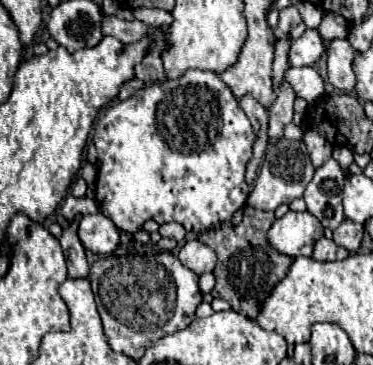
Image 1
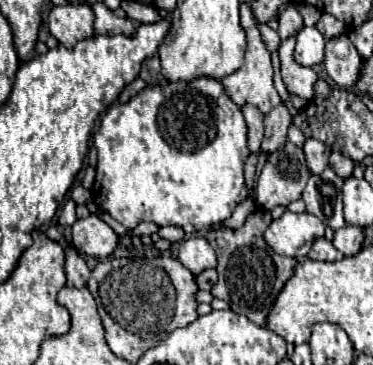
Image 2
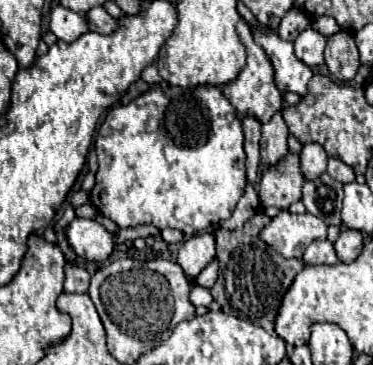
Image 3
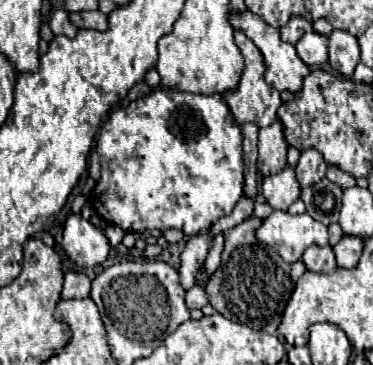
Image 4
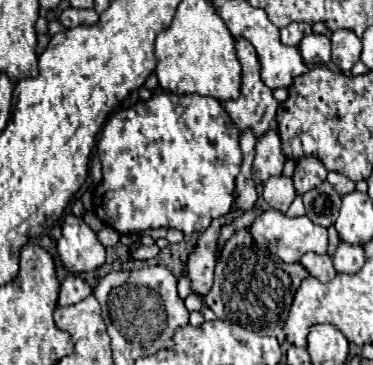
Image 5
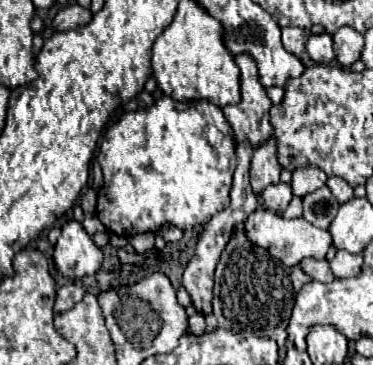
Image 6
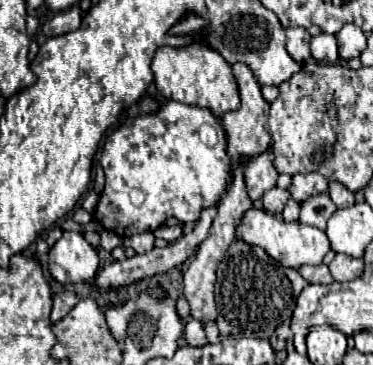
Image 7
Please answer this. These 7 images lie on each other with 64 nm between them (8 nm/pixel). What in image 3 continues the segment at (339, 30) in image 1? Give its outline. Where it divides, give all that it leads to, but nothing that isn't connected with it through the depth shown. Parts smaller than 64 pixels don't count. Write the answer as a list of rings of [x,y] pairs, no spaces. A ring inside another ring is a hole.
[[[328,16],[316,18],[316,20],[312,22],[312,28],[318,30],[322,36],[332,36],[332,34],[336,34],[336,32],[340,30],[338,24],[336,24],[336,20],[334,20],[334,18],[328,18]]]

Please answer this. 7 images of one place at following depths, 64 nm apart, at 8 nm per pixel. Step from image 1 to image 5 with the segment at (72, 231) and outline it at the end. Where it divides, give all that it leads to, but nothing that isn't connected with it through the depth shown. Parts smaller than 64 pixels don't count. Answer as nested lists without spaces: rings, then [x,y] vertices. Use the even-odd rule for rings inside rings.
[[[68,276],[60,286],[58,306],[70,306],[92,294],[92,288],[80,276]]]

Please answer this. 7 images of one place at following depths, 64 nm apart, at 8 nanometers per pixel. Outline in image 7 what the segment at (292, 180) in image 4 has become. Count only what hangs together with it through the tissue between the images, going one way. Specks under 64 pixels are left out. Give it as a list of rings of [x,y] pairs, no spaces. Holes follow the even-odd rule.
[[[272,188],[272,190],[268,190],[264,196],[262,196],[262,206],[264,206],[264,210],[268,212],[268,214],[280,214],[282,212],[282,208],[284,208],[284,204],[288,202],[288,198],[290,198],[290,192],[288,190],[280,190],[280,188]]]

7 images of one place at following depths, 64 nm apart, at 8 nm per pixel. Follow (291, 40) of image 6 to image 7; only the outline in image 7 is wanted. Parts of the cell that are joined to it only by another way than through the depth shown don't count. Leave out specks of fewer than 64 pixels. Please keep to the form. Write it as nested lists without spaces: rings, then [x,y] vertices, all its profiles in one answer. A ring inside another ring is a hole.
[[[286,28],[286,50],[298,64],[310,58],[310,40],[306,28]]]

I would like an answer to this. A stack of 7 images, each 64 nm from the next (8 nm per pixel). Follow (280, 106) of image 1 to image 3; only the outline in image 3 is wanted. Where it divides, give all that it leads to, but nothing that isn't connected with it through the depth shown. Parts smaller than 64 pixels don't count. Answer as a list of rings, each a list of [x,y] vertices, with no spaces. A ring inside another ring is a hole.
[[[280,112],[272,116],[268,124],[262,124],[262,138],[260,138],[260,164],[262,166],[276,166],[288,154],[288,126]]]

